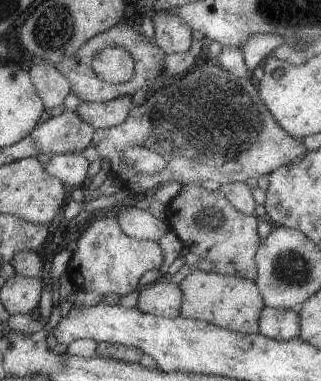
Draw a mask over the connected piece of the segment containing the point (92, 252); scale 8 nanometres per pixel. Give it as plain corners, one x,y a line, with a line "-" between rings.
101,217
76,241
76,248
71,252
66,274
76,287
102,296
118,294
124,296
138,291
138,280
147,270
158,268
162,264
162,249
157,241
138,240
127,237
117,223
116,217

